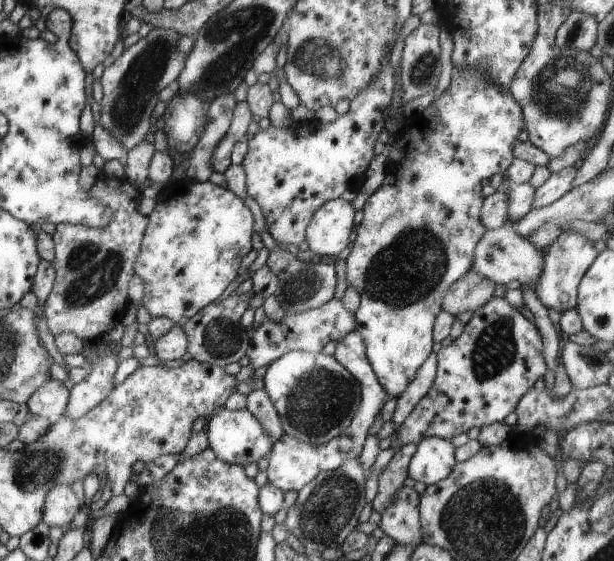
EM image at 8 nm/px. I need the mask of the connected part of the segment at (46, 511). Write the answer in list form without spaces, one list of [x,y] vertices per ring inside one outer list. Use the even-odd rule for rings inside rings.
[[[55,485],[45,495],[42,521],[47,527],[67,527],[83,503],[84,500],[77,498],[71,485]]]

